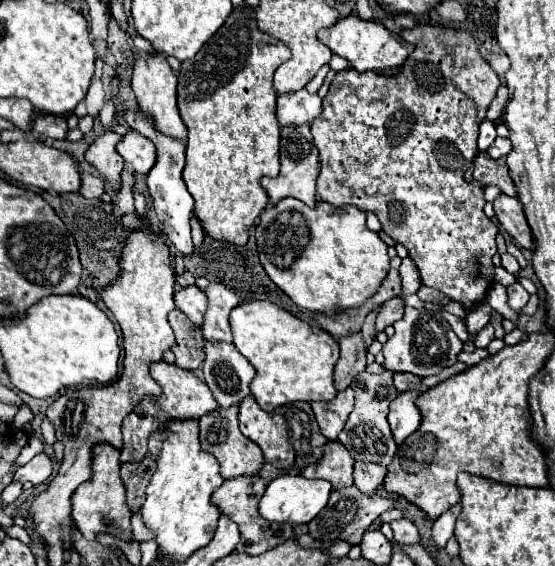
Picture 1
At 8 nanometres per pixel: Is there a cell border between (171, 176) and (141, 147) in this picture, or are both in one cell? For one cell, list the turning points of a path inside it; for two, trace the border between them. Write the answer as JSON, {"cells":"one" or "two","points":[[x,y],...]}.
{"cells":"two","points":[[130,129],[140,132],[156,146],[157,161],[147,175]]}

